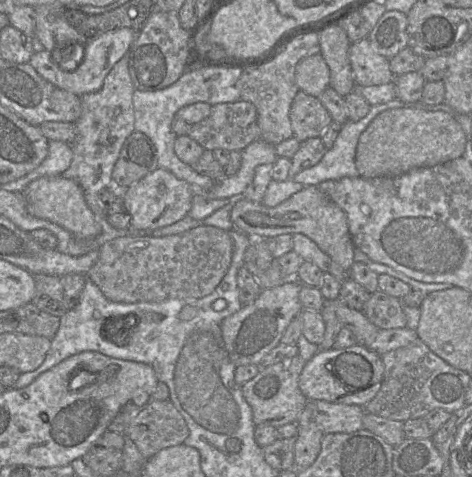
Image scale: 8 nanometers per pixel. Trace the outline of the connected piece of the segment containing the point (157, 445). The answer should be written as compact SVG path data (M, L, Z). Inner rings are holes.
M150 400L125 430L147 460L167 447L182 444L189 428L181 413L169 400Z

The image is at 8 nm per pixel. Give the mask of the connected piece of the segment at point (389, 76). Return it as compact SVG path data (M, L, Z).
M368 38L351 43L349 60L356 85L376 86L394 81L390 59L379 54Z

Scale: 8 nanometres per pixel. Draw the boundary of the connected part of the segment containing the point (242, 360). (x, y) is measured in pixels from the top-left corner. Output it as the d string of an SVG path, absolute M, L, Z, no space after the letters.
M288 278L276 287L263 289L253 303L243 306L221 322L226 349L236 366L259 364L280 343L289 323L303 310L299 299L302 285L296 278Z

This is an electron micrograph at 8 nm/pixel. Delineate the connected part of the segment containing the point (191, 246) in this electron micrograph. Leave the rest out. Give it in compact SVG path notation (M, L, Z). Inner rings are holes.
M200 223L180 234L161 237L124 235L104 242L96 262L86 274L112 302L161 302L166 299L202 298L211 294L226 275L232 260L233 241L228 230Z

